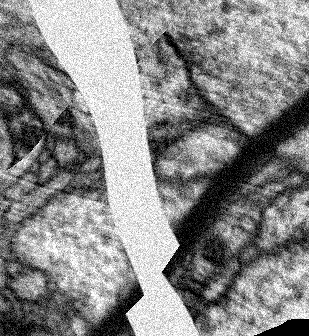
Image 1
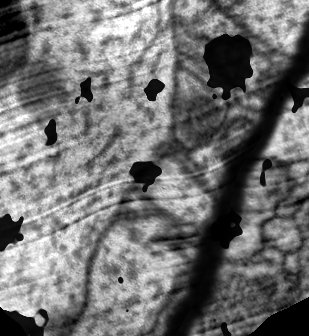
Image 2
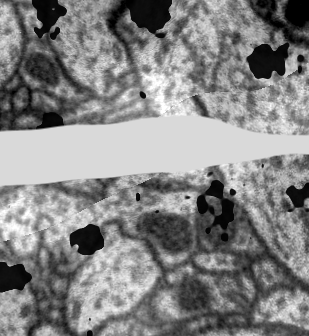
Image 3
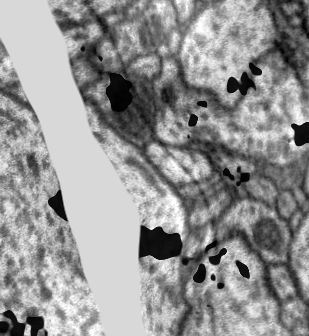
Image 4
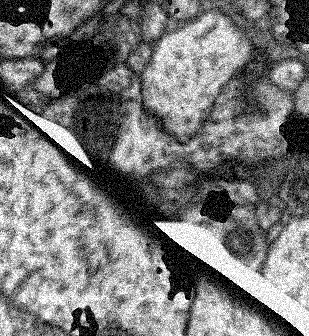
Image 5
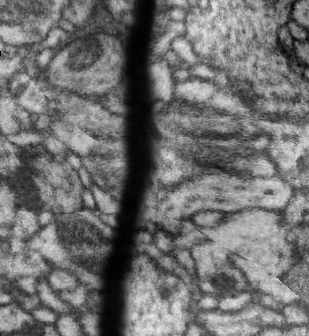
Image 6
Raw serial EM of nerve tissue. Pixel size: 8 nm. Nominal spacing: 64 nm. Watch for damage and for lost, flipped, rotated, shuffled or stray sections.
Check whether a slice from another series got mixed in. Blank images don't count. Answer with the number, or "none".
6

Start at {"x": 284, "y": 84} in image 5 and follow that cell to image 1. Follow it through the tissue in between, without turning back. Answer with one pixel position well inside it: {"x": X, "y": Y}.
{"x": 30, "y": 285}

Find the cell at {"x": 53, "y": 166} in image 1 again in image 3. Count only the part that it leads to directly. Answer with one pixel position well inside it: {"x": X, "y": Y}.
{"x": 20, "y": 99}

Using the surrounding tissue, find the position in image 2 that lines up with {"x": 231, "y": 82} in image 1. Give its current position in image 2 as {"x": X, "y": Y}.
{"x": 94, "y": 190}

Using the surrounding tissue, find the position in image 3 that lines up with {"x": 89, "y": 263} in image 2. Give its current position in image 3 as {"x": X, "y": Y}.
{"x": 128, "y": 51}

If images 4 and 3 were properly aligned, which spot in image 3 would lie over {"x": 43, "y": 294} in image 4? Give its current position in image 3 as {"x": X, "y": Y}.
{"x": 231, "y": 53}

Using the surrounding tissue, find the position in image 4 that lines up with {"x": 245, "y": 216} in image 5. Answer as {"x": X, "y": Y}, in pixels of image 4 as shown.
{"x": 267, "y": 209}

